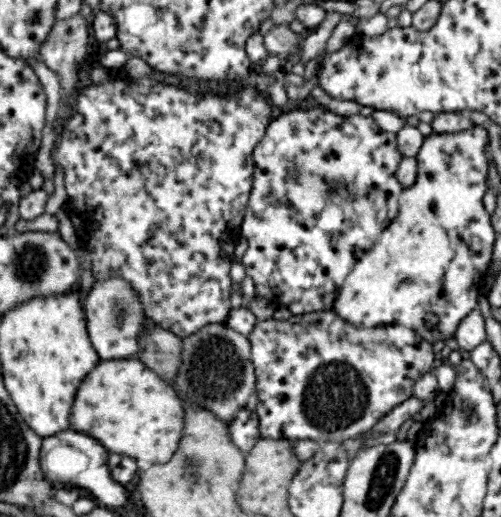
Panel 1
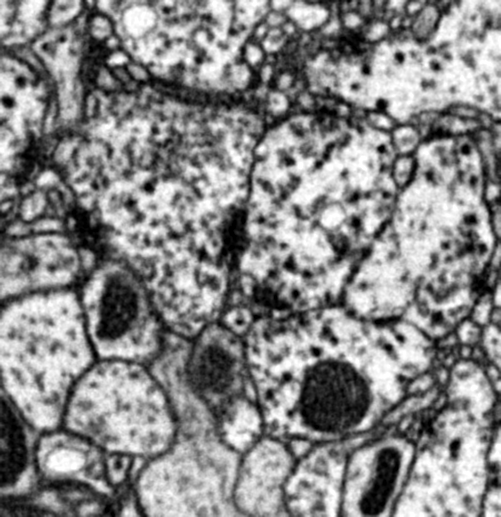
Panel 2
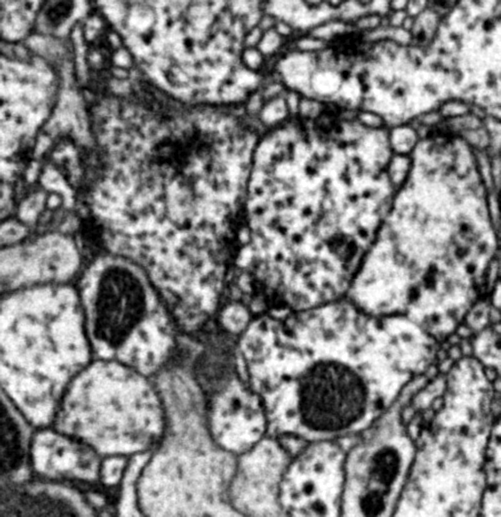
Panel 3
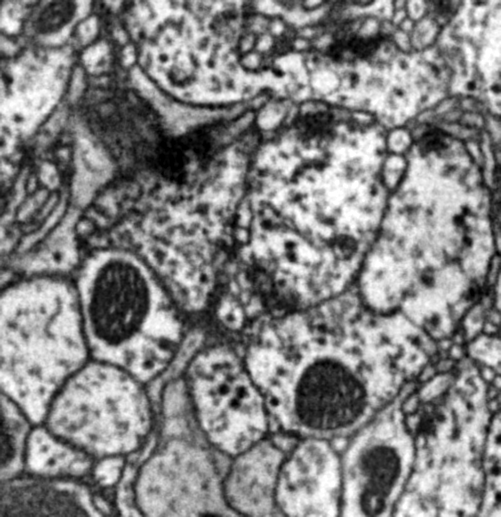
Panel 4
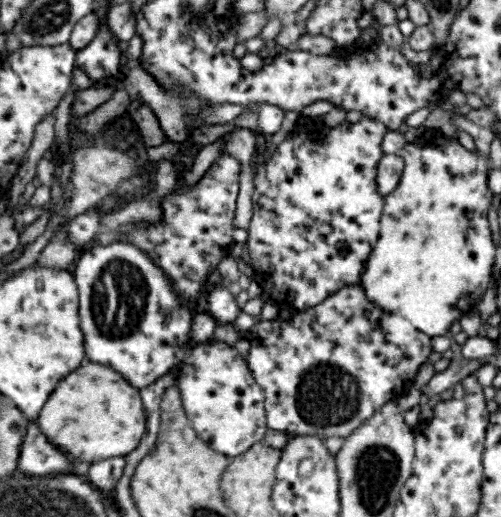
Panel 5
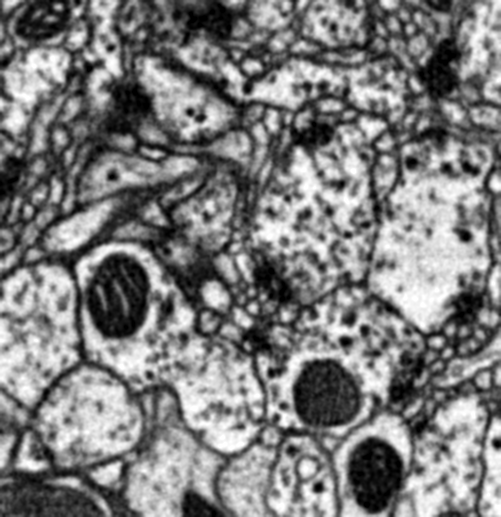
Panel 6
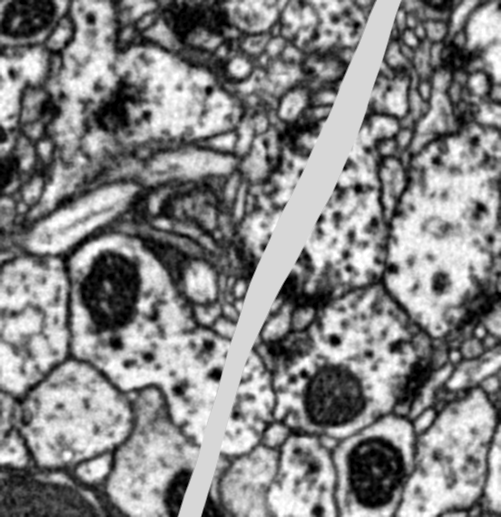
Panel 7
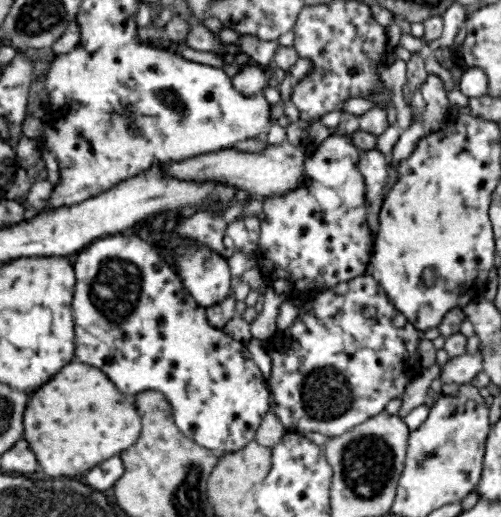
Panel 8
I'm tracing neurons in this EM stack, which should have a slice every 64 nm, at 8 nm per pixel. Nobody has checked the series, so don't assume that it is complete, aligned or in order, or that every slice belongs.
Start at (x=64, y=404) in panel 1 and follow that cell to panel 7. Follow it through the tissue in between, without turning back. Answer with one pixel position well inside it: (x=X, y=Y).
(x=15, y=328)

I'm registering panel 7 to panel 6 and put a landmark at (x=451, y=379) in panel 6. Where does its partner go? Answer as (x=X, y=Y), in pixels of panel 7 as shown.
(x=460, y=382)

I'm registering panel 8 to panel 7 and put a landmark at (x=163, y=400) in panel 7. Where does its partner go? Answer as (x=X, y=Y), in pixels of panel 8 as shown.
(x=172, y=403)

